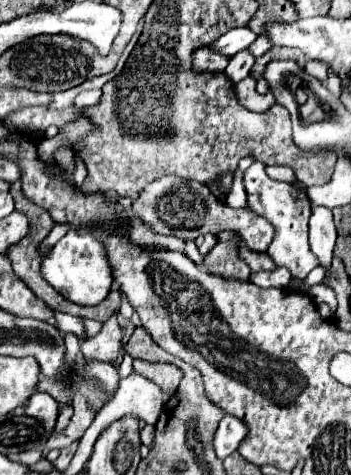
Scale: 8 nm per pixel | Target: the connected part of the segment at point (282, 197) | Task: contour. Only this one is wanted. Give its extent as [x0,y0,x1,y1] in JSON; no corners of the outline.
[244,161,318,279]

